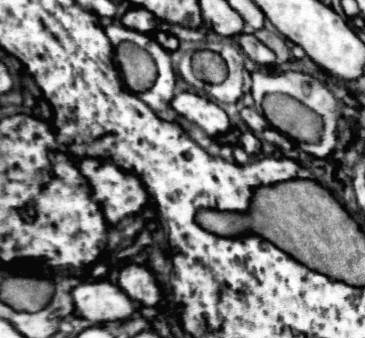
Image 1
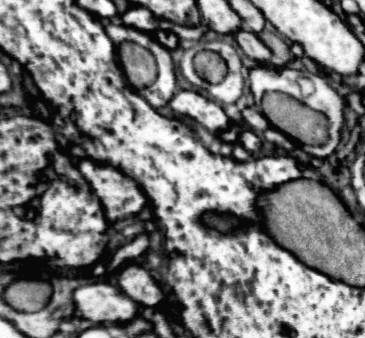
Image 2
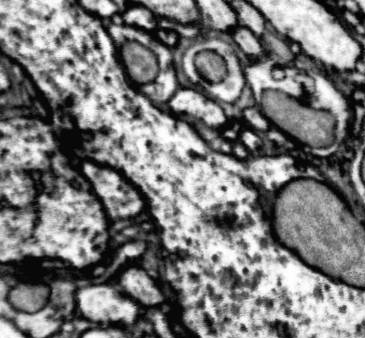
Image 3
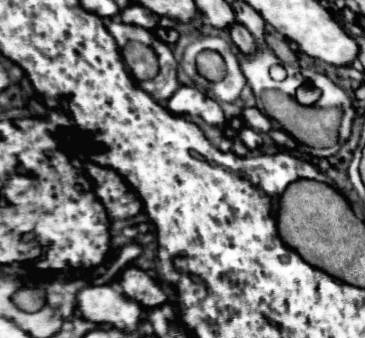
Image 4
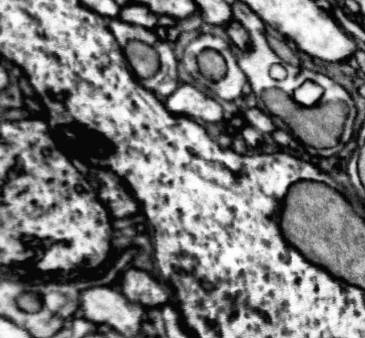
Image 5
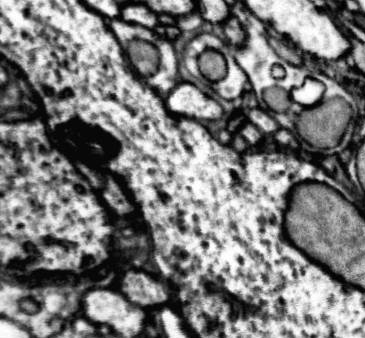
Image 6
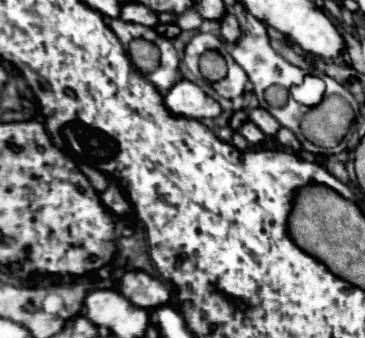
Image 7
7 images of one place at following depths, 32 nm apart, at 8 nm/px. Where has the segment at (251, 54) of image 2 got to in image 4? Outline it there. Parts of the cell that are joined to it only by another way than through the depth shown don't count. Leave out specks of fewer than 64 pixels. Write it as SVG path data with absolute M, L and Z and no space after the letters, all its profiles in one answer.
M232 24L230 28L228 28L228 32L230 32L230 38L234 40L234 44L244 52L244 54L248 54L248 52L254 52L254 48L256 48L256 44L254 44L254 38L252 38L252 34L242 26L242 24Z

